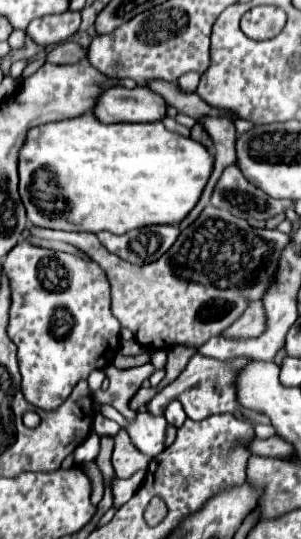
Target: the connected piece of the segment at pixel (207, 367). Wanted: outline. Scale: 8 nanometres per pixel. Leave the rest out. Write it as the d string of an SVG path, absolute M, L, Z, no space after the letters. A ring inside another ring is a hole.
M197 352L189 360L187 368L179 374L179 378L175 382L171 382L169 386L165 386L161 392L157 392L151 402L147 402L147 412L155 414L155 416L163 414L163 404L169 404L171 400L179 400L185 408L185 414L191 420L203 420L203 418L213 416L213 414L225 414L225 412L241 410L237 406L231 382L235 378L235 372L241 370L245 364L247 362L241 362L241 358L237 358L233 362L221 362L221 360L213 360L213 358L207 358L207 356Z

